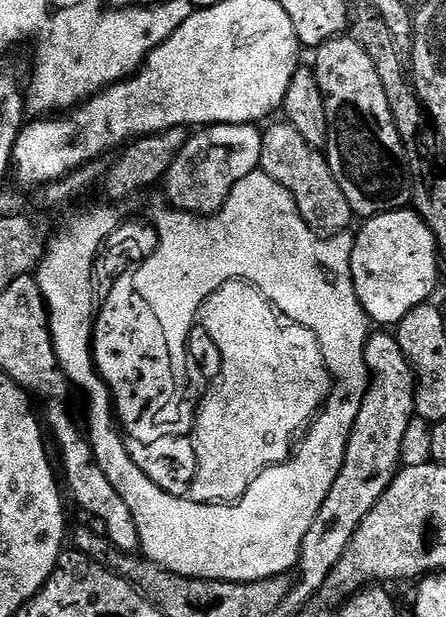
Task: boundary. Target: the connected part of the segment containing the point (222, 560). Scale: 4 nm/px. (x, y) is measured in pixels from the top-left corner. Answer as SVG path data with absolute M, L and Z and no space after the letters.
M258 169L249 176L245 176L245 180L241 180L241 184L237 184L233 188L233 192L229 192L229 200L225 200L225 204L216 212L216 214L186 214L184 210L176 210L174 208L166 208L155 218L155 226L153 224L154 233L157 235L157 241L154 243L155 254L151 254L147 258L147 263L141 268L142 283L146 298L154 305L155 311L163 324L163 330L172 336L174 341L179 344L187 339L190 330L197 323L199 317L199 309L203 306L203 301L215 291L222 288L226 282L242 280L250 284L262 297L275 305L276 310L282 312L286 318L293 320L296 324L309 328L319 341L319 347L323 353L323 359L327 365L327 371L331 373L332 387L331 394L327 397L327 401L322 410L319 411L317 417L312 421L309 429L306 431L307 439L303 442L303 447L296 449L292 453L288 461L283 462L280 466L267 466L260 469L256 473L255 479L246 490L243 491L243 497L234 504L216 504L207 506L205 504L196 504L192 502L190 497L166 497L159 494L155 490L153 480L143 477L134 477L131 482L122 483L119 486L119 495L121 500L125 500L125 504L129 504L129 512L133 512L133 520L137 524L137 532L139 533L139 545L142 553L151 561L165 570L171 570L175 574L180 574L186 578L208 578L209 580L221 580L222 582L256 582L262 578L271 578L275 574L287 574L296 569L299 560L299 549L301 548L301 540L305 540L305 532L309 532L309 524L313 524L313 520L317 516L317 512L321 508L321 504L325 500L325 496L329 492L329 488L333 488L333 480L337 480L337 476L343 467L345 460L345 452L349 444L349 436L353 424L357 420L357 412L361 412L361 404L365 400L365 392L367 391L367 383L369 375L367 373L367 365L365 364L365 344L369 337L369 319L362 305L359 303L357 292L354 290L354 280L351 275L351 249L354 248L355 239L350 233L332 234L329 240L321 241L320 235L309 228L309 224L305 224L305 220L301 216L301 212L297 208L297 204L293 200L293 196L285 188L281 188L281 184L277 184L277 180L273 180L273 176L264 174Z

